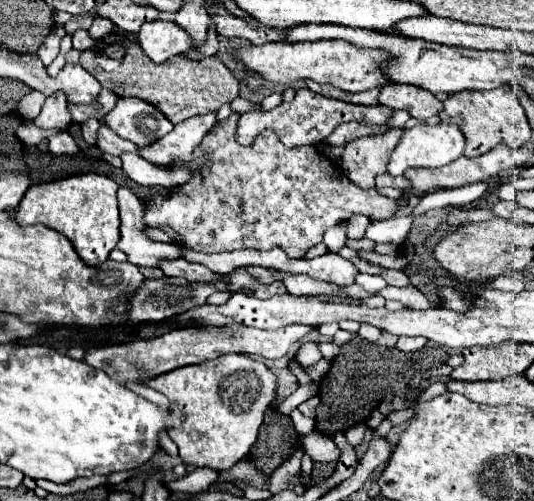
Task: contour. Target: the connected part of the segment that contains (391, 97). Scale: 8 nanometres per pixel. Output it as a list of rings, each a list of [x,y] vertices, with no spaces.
[[[387,85],[379,91],[379,103],[391,109],[405,109],[411,117],[429,119],[439,115],[443,103],[417,85]]]

